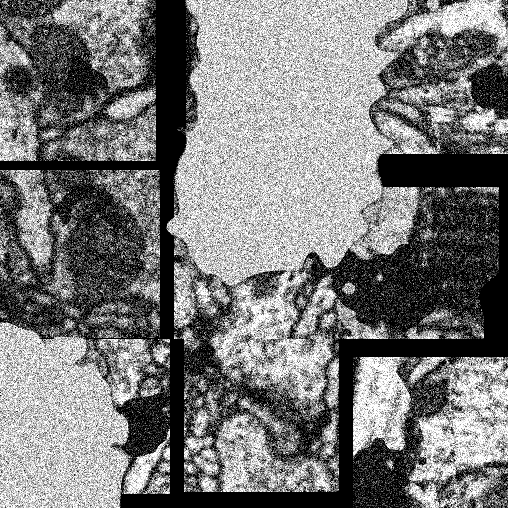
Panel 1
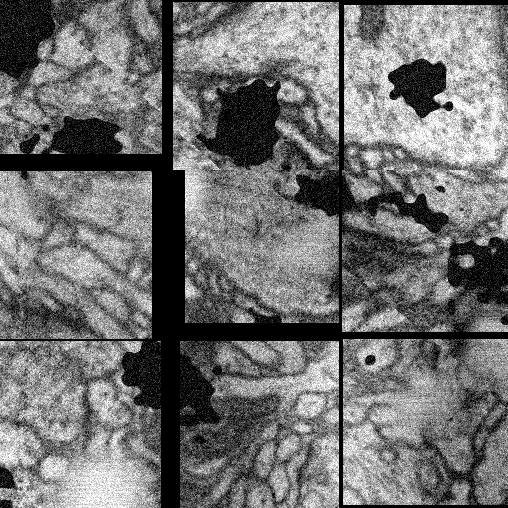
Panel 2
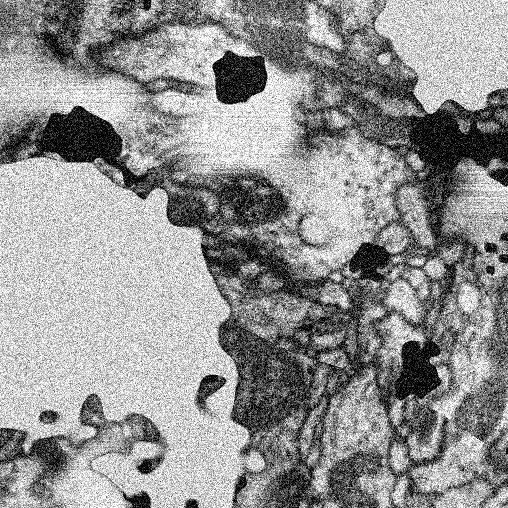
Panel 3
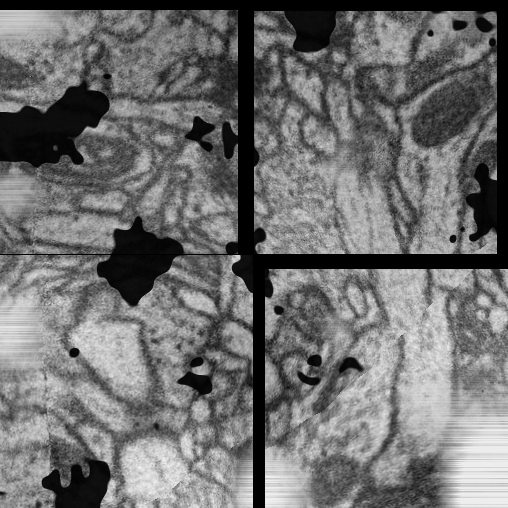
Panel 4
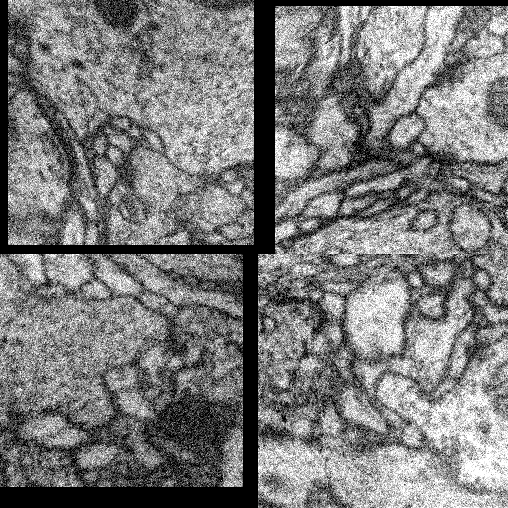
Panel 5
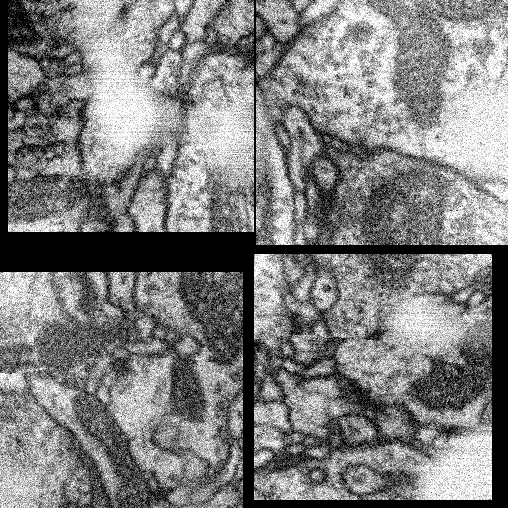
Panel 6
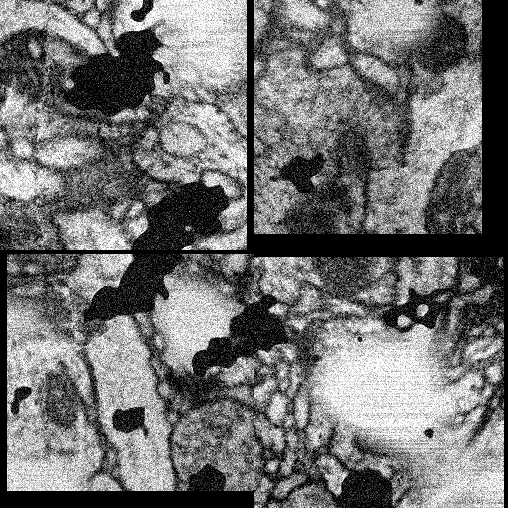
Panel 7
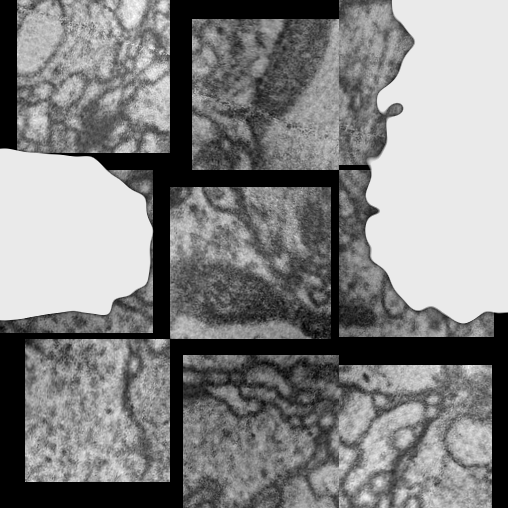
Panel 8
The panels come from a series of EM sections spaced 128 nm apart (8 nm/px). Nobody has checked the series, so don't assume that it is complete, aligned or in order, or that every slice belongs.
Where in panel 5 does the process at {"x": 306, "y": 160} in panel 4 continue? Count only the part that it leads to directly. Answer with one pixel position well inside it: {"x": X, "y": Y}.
{"x": 389, "y": 35}

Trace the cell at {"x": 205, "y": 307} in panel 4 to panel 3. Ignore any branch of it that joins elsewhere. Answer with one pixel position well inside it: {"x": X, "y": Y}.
{"x": 173, "y": 101}

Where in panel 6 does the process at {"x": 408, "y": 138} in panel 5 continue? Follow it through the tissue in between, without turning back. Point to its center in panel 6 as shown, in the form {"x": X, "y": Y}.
{"x": 326, "y": 386}

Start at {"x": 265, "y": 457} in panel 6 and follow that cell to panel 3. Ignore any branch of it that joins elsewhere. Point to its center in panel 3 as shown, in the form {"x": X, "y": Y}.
{"x": 435, "y": 268}

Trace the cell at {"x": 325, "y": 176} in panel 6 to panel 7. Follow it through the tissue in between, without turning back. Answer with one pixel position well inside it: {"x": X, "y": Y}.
{"x": 237, "y": 107}

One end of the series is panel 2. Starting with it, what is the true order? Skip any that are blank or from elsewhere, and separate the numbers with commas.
2, 5, 8, 6, 3, 1, 7, 4

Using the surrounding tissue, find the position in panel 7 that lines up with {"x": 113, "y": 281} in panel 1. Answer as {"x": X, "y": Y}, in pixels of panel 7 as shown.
{"x": 343, "y": 287}

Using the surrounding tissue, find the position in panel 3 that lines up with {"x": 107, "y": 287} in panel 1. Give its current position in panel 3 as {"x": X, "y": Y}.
{"x": 296, "y": 368}

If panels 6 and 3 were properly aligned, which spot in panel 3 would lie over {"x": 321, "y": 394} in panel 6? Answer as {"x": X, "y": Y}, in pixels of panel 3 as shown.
{"x": 367, "y": 339}

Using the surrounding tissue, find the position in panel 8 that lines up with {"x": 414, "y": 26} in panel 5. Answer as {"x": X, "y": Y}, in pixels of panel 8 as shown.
{"x": 230, "y": 475}

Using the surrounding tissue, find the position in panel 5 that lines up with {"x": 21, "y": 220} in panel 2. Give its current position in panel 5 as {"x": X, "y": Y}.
{"x": 336, "y": 501}

